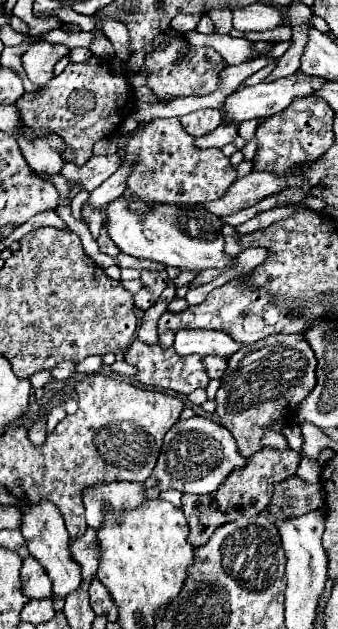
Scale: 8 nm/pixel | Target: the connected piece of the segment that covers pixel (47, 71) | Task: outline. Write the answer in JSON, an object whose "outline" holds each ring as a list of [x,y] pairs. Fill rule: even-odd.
{"outline":[[[39,41],[29,45],[23,53],[23,69],[33,85],[45,85],[53,77],[55,63],[67,55],[69,49],[65,45],[53,45],[47,41]]]}

